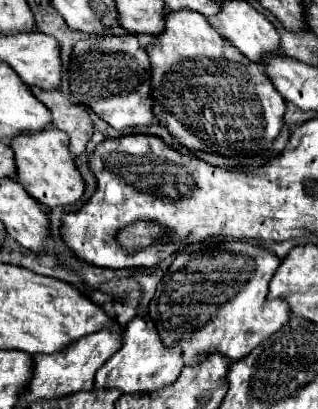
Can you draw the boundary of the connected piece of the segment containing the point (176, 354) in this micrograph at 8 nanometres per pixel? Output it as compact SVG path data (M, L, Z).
M136 315L124 329L124 343L118 353L114 353L96 373L94 389L104 387L118 387L124 393L138 393L138 391L154 391L162 389L176 381L184 367L182 349L168 347L162 343L156 329L148 327L148 321L142 315Z

